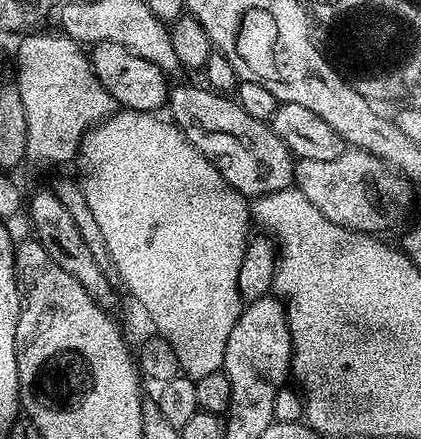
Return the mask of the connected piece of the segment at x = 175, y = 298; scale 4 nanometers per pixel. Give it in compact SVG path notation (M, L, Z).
M120 109L112 113L111 117L103 119L102 122L91 127L83 136L79 147L77 163L79 170L83 173L81 185L85 192L85 200L89 200L89 209L93 217L97 219L97 225L101 228L101 236L105 240L105 248L113 260L113 264L119 273L118 281L143 305L145 313L151 317L151 322L156 326L158 337L169 340L173 344L173 352L177 352L180 371L186 377L200 378L209 376L209 372L222 370L225 360L225 344L229 344L229 332L239 319L241 299L237 274L241 272L241 260L245 256L245 248L249 241L247 229L252 229L253 218L249 213L249 202L244 195L237 193L217 172L217 168L209 161L189 140L180 132L178 126L166 117L156 116L154 113L145 110Z

